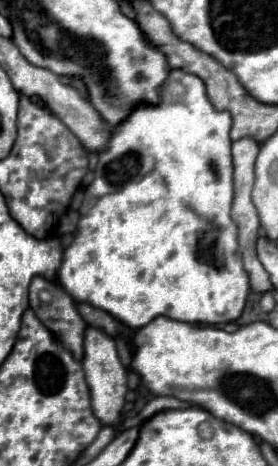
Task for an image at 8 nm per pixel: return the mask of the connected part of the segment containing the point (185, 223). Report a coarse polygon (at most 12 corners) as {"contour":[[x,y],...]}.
{"contour":[[168,69],[98,153],[58,279],[130,329],[250,293],[228,111]]}

